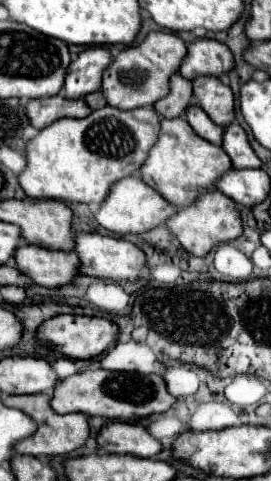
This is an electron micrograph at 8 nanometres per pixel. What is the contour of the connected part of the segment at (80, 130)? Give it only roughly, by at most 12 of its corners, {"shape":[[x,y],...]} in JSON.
{"shape":[[152,108],[60,118],[26,142],[30,198],[100,204],[156,142]]}

